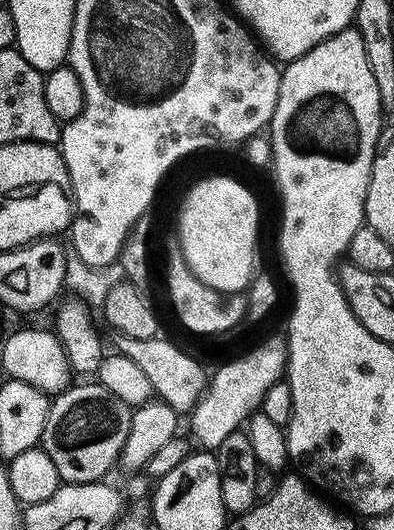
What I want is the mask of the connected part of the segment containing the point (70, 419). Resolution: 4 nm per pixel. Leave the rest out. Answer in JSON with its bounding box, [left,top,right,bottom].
[40,380,133,483]

